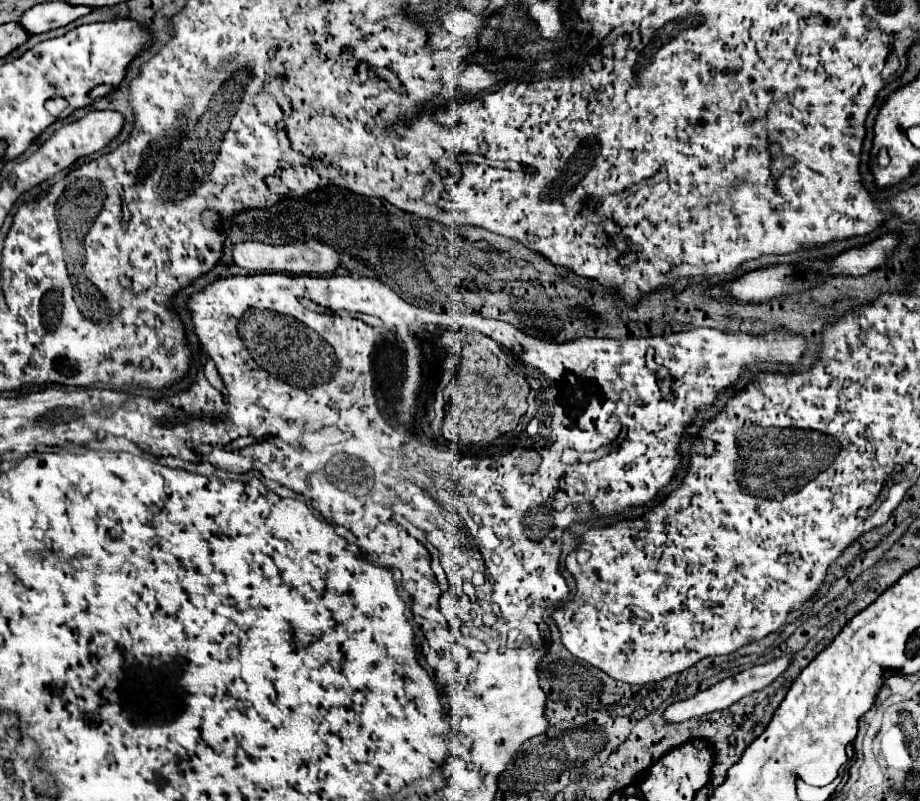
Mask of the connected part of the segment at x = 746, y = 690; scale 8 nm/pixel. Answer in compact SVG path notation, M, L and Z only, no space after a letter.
M782 656L782 658L776 658L776 660L768 662L768 664L752 666L752 668L748 668L748 670L736 674L736 676L724 678L724 680L720 680L718 684L714 684L712 688L702 690L702 692L694 694L694 696L688 698L688 700L670 704L670 706L664 710L664 720L666 720L666 722L684 722L684 720L690 720L690 718L694 718L694 716L704 716L704 714L710 714L710 712L716 712L716 710L724 710L726 706L732 706L732 704L738 702L740 698L744 698L744 696L748 696L748 694L752 694L752 692L756 692L756 690L762 690L764 686L772 684L772 682L788 668L790 660L792 660L792 656Z

